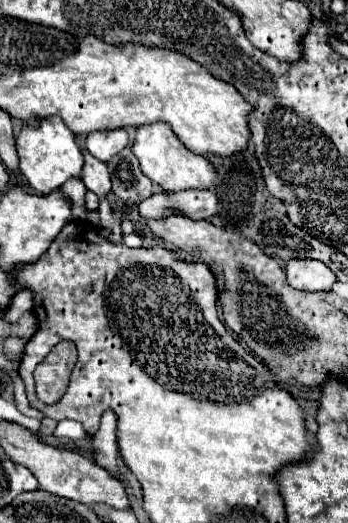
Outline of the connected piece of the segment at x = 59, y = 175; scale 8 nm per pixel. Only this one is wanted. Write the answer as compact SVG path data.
M59 115L51 119L43 119L39 127L25 125L17 137L17 153L19 153L19 169L25 181L39 193L47 195L63 185L63 181L71 177L81 177L83 171L83 153L79 145L75 145L75 135Z

